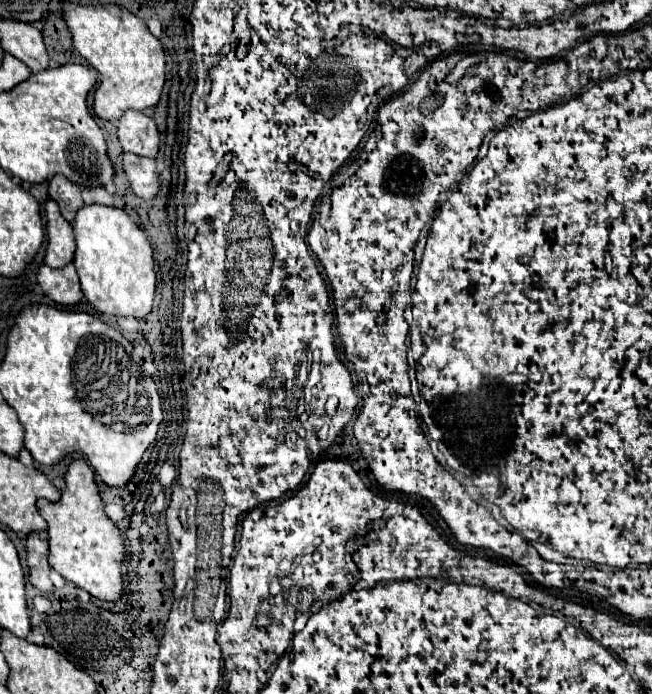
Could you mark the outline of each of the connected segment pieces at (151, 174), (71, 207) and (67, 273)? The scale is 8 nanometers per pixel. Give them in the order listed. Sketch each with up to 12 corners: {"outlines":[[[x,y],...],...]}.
{"outlines":[[[125,153],[137,197],[155,199],[161,181],[153,159]],[[63,175],[49,181],[49,197],[73,223],[83,207],[81,189]],[[73,263],[41,265],[39,285],[59,305],[83,301]]]}

